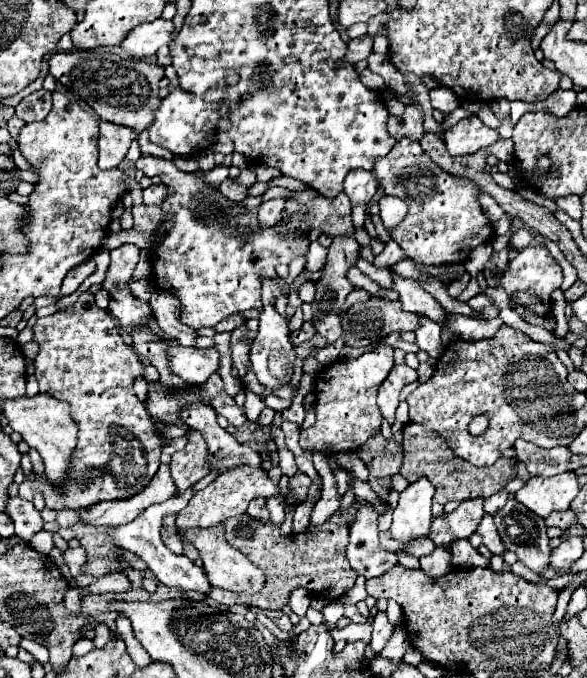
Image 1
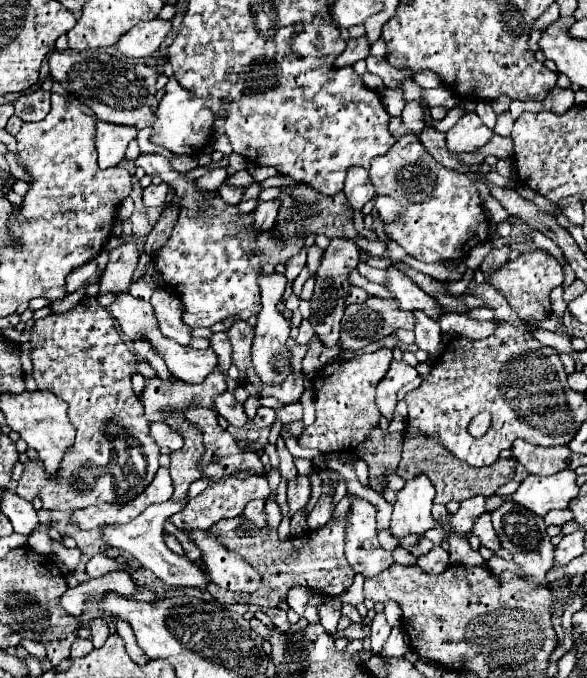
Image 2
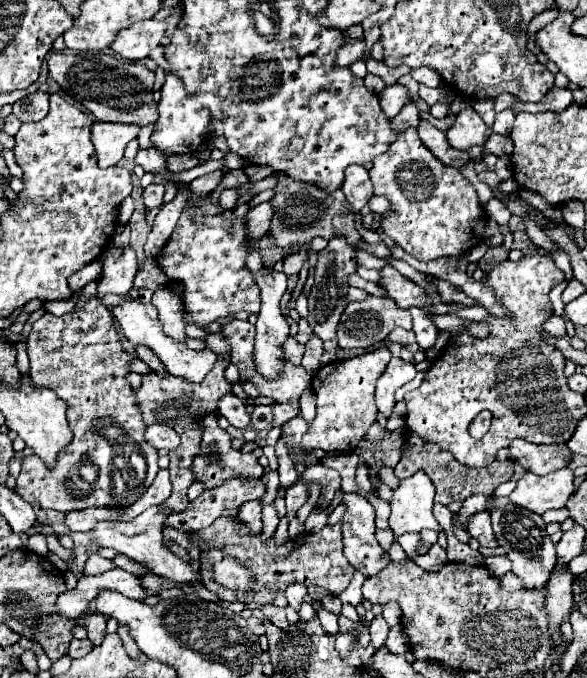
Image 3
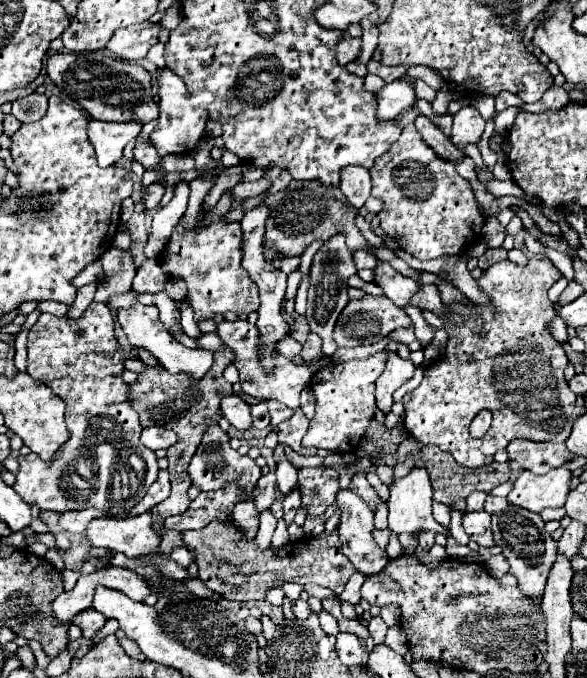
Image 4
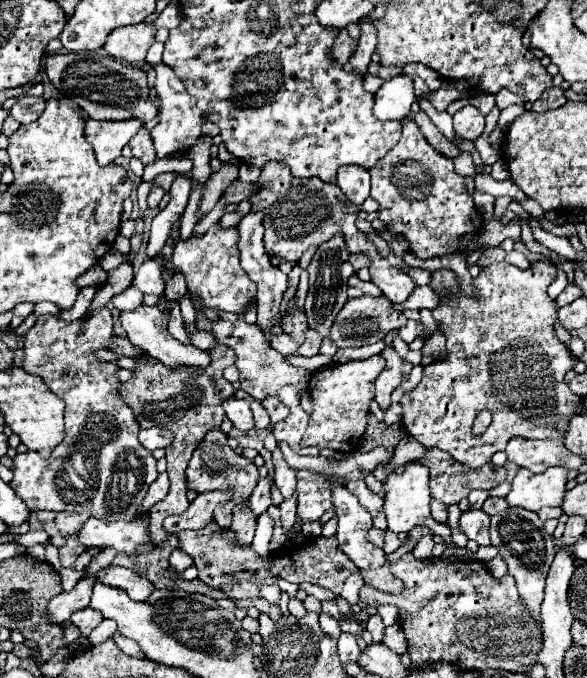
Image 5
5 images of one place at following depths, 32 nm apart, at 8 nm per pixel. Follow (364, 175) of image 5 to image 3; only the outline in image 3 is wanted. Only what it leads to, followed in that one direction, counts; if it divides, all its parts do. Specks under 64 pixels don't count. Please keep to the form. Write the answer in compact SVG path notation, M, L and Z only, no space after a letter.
M348 166L344 172L342 192L346 194L354 212L360 212L372 196L372 182L368 170L362 166Z

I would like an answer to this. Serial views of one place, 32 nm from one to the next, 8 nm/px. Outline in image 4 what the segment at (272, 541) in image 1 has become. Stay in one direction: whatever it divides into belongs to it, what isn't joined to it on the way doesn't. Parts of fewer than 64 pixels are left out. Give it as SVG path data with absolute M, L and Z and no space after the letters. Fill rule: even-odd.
M220 510L216 518L222 524L218 520L214 520L212 524L208 524L202 530L182 532L182 540L184 540L184 546L196 554L194 560L198 564L198 578L210 590L220 592L228 600L260 600L260 598L264 598L266 588L280 586L282 582L298 582L298 584L310 582L310 584L330 588L336 596L340 596L346 580L356 572L352 562L340 552L340 540L336 536L336 532L334 534L320 534L316 538L302 538L298 542L288 542L280 550L268 548L268 552L260 552L254 542L246 542L240 534L240 530L236 530L232 524L228 524L230 522L228 510ZM222 562L242 570L242 574L246 576L246 584L244 586L228 586L226 582L222 582L218 576Z

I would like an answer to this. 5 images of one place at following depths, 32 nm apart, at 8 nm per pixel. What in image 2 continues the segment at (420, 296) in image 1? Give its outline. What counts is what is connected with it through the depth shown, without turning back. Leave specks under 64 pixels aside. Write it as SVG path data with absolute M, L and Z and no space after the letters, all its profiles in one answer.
M394 266L386 268L386 288L392 292L392 296L398 300L400 308L404 310L424 310L430 318L438 318L438 304L432 296L428 296L420 286L416 286L408 276L402 276L400 270Z

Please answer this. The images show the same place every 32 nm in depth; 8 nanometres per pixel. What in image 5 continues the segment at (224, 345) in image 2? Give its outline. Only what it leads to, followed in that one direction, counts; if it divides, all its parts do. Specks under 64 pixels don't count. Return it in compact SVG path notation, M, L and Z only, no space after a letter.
M188 332L188 338L192 340L192 344L196 346L196 348L200 348L200 350L208 350L208 348L212 348L212 346L216 346L216 342L214 342L214 338L210 336L210 332Z

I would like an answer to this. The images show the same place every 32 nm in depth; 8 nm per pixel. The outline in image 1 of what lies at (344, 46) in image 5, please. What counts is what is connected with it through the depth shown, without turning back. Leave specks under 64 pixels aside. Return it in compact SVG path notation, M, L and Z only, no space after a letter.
M362 36L362 38L348 42L348 50L338 62L340 64L356 64L360 60L366 60L370 56L370 52L372 52L372 40L370 40L370 36Z

